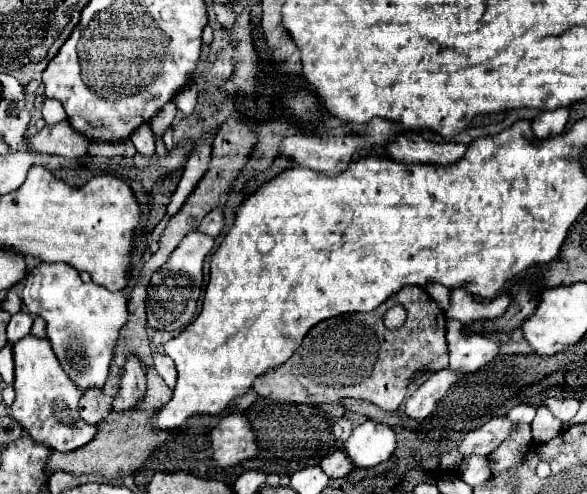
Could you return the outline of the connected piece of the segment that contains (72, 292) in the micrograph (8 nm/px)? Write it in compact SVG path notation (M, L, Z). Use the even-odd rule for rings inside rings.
M41 262L27 274L23 302L31 314L41 316L47 322L47 338L75 386L79 390L91 386L101 388L109 374L117 334L127 322L125 296L121 292L109 292L95 282L87 286L79 278L79 272L69 264Z

